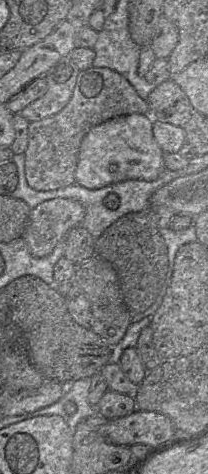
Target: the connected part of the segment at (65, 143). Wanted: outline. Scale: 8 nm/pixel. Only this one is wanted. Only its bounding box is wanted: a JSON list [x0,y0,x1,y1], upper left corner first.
[24,67,149,191]

